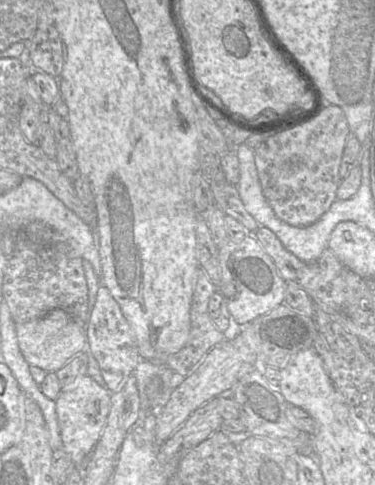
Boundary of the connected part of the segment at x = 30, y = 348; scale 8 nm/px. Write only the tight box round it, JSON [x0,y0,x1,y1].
[16,309,86,372]

